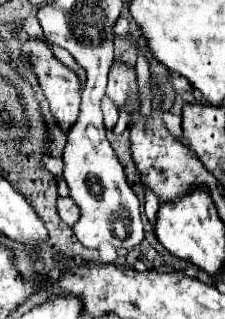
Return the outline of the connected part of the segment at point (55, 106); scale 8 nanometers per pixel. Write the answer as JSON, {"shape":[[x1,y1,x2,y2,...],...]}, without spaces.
{"shape":[[26,39,22,49,30,53,30,63,38,75,46,99,50,101,50,111,54,113,58,125,68,131,76,121,82,95,76,73,56,61,48,45,42,41]]}

